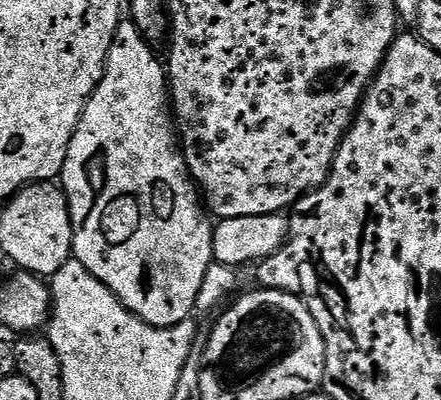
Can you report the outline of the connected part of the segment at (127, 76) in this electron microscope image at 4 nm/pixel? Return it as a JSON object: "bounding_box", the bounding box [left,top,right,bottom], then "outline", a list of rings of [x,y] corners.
{"bounding_box":[59,21,215,327],"outline":[[[123,21],[115,29],[115,37],[111,41],[111,49],[107,53],[105,75],[93,96],[87,101],[79,125],[71,137],[71,145],[67,149],[67,157],[59,176],[59,183],[69,202],[69,212],[73,222],[72,258],[78,259],[95,278],[103,281],[103,285],[107,285],[107,289],[111,289],[111,293],[115,293],[115,297],[119,297],[121,304],[131,313],[138,315],[144,323],[152,327],[170,327],[179,325],[184,319],[190,318],[194,314],[203,277],[206,276],[208,267],[214,262],[213,228],[215,223],[207,214],[206,208],[199,198],[198,188],[190,176],[189,166],[185,163],[185,156],[178,136],[175,134],[175,123],[171,118],[171,92],[167,82],[167,67],[162,60],[161,63],[157,60],[157,55],[153,51],[156,50],[143,38],[141,30],[133,22]]]}

